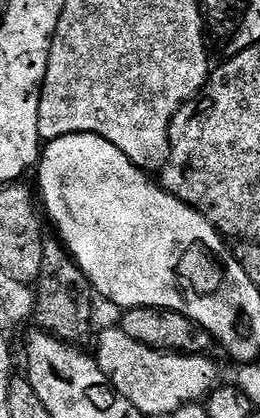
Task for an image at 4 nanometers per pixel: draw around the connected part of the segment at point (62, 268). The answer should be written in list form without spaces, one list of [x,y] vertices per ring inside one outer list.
[[[46,238],[43,245],[43,269],[39,269],[35,284],[33,313],[36,326],[66,345],[80,344],[80,339],[88,333],[89,322],[93,319],[93,299],[94,292],[85,274],[77,267],[77,262],[56,238]]]

